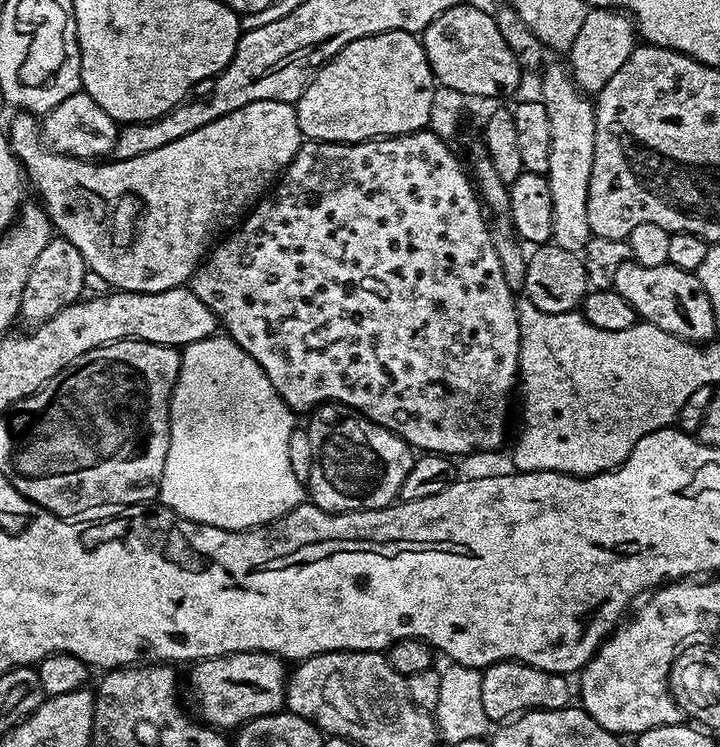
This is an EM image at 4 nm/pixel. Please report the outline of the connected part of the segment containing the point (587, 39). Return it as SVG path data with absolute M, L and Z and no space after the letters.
M594 8L586 14L578 29L578 38L574 38L566 53L566 64L581 92L595 94L602 90L602 86L606 86L606 82L610 82L610 78L614 78L614 74L618 74L618 70L622 70L622 62L630 58L637 46L637 33L625 13L610 8Z

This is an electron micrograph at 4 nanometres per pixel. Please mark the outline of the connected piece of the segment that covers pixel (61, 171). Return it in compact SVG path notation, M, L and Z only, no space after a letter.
M267 100L266 102L250 102L250 106L242 106L242 110L234 110L226 114L210 122L210 126L202 126L202 130L194 130L194 134L186 134L186 138L178 138L178 142L170 142L170 146L150 150L150 154L138 154L138 158L112 160L107 162L108 164L102 164L106 162L77 160L75 156L63 156L61 152L49 150L40 135L37 117L23 110L17 111L15 115L16 117L9 122L6 129L8 143L12 145L12 152L20 162L27 183L29 180L33 190L40 192L39 199L43 203L44 211L52 220L53 229L63 239L69 240L78 248L78 254L82 254L88 271L93 277L97 276L98 279L105 280L109 284L107 286L109 289L121 292L161 292L187 285L204 257L217 243L218 238L223 237L273 187L274 181L288 167L294 154L298 154L302 143L295 107L286 102Z

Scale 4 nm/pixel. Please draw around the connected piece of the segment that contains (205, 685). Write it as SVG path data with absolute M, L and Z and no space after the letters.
M235 652L212 660L198 660L190 671L188 684L192 687L192 700L200 711L199 719L211 727L235 730L248 720L274 714L285 707L286 664L269 652Z

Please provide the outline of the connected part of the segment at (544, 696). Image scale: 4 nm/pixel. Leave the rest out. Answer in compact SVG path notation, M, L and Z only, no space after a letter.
M503 660L481 671L482 705L489 722L507 722L522 712L536 708L554 710L569 707L574 688L568 685L569 677L558 672L538 670L517 660Z

